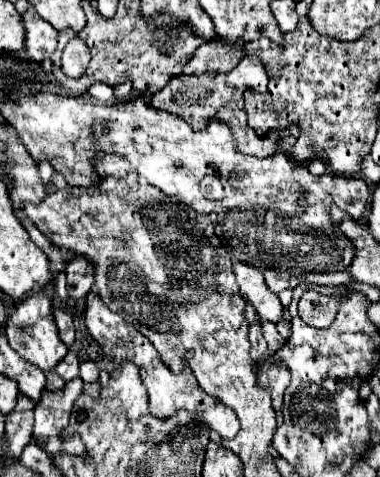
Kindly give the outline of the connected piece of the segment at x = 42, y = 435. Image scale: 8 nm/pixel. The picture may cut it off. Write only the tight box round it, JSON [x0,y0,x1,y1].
[33,360,99,456]

